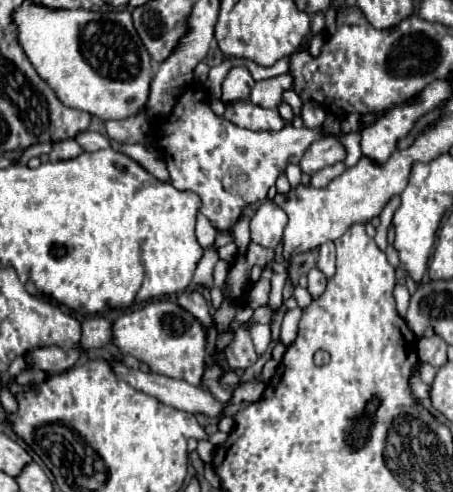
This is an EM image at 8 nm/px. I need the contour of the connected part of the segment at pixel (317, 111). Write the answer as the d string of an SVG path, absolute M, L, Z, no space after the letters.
M307 101L301 105L301 119L305 127L319 127L325 121L325 109L317 101Z

